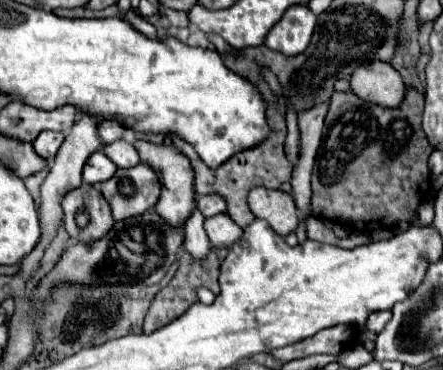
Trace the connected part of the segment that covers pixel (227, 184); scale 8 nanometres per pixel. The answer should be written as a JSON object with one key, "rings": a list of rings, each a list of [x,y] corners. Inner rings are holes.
{"rings":[[[263,88],[263,94],[267,98],[267,118],[269,118],[269,124],[273,128],[273,134],[259,146],[251,148],[251,150],[245,150],[245,152],[239,152],[237,156],[233,156],[231,160],[227,160],[225,164],[221,164],[219,168],[211,170],[207,164],[203,164],[203,160],[197,156],[197,152],[181,138],[173,136],[173,144],[175,148],[179,148],[189,160],[191,160],[191,166],[195,170],[195,192],[197,194],[211,194],[211,192],[217,192],[221,194],[225,200],[227,200],[227,214],[241,226],[245,228],[247,224],[251,224],[255,220],[253,212],[247,208],[247,194],[251,192],[251,188],[255,186],[265,186],[265,188],[279,188],[283,182],[287,182],[293,174],[293,166],[291,162],[285,158],[285,152],[283,152],[283,142],[285,142],[285,136],[287,136],[287,126],[285,126],[285,100],[277,98],[273,92],[269,92],[267,88]]]}

